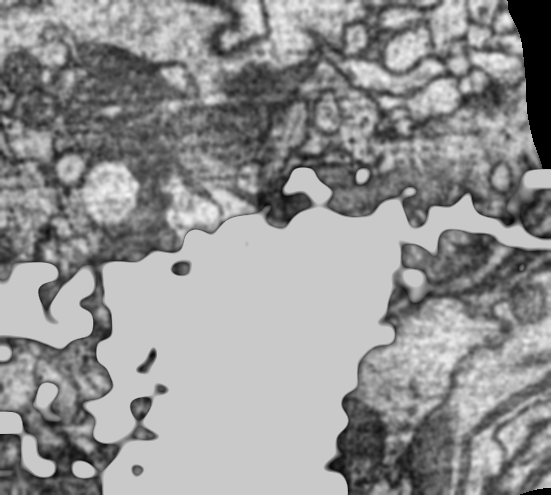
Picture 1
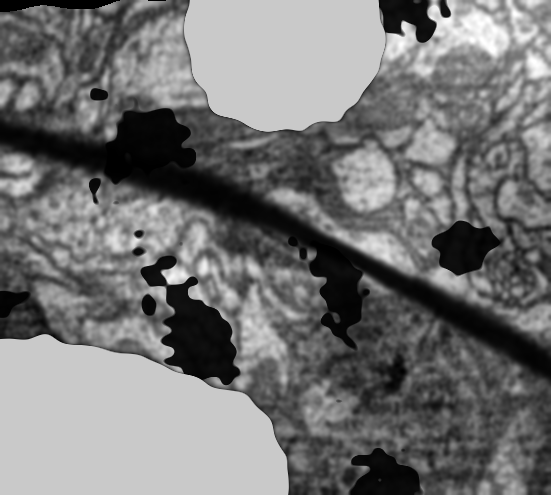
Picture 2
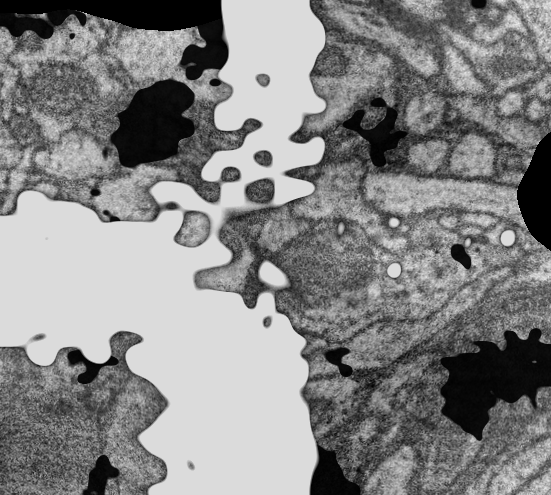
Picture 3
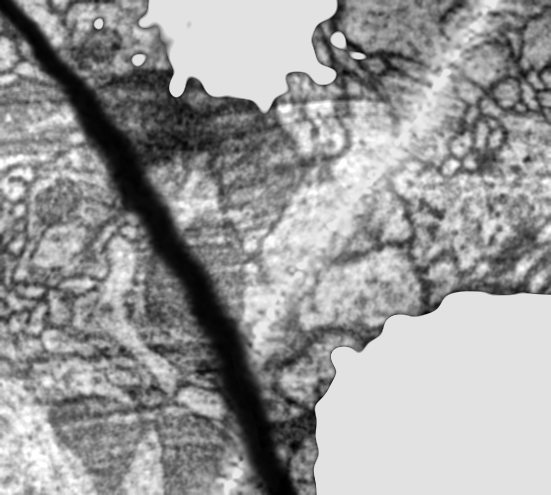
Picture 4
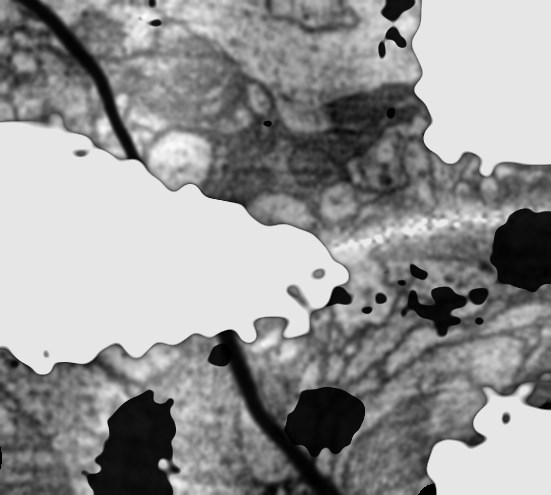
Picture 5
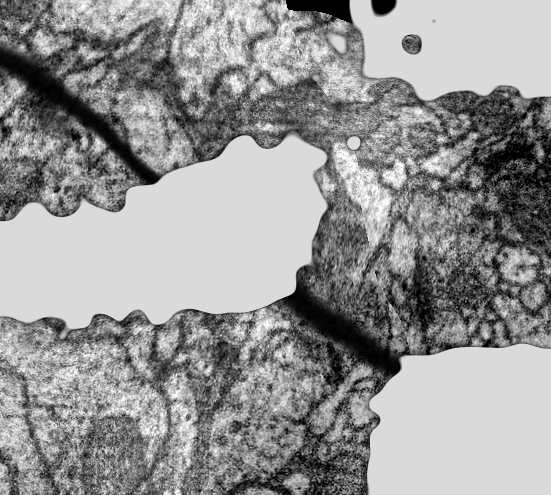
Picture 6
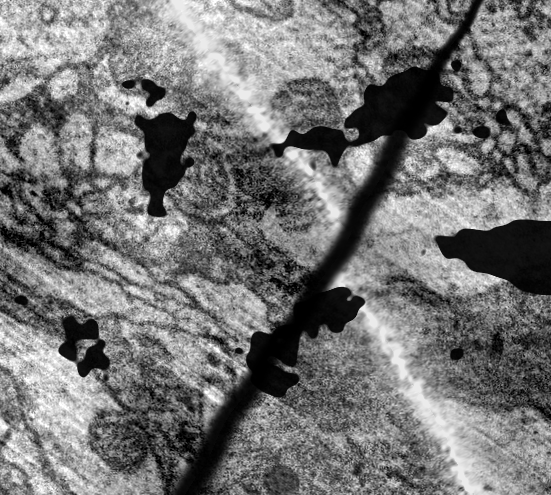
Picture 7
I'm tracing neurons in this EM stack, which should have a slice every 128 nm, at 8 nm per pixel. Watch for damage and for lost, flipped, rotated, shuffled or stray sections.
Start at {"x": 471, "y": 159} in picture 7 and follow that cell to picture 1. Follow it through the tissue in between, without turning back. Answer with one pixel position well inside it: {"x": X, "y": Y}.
{"x": 70, "y": 167}

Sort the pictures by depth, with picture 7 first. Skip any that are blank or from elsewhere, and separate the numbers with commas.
7, 3, 2, 5, 1, 6, 4

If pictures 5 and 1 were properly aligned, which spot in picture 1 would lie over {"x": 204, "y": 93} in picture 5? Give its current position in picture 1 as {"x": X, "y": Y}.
{"x": 107, "y": 92}

